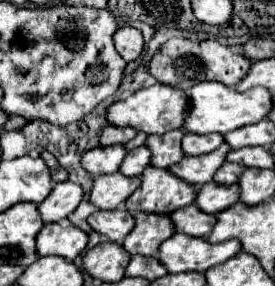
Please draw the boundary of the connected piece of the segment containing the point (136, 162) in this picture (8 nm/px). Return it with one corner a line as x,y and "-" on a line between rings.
142,145
142,147
136,147
136,149
128,151
120,171
128,177
138,177
148,165
150,165
150,149
146,145

